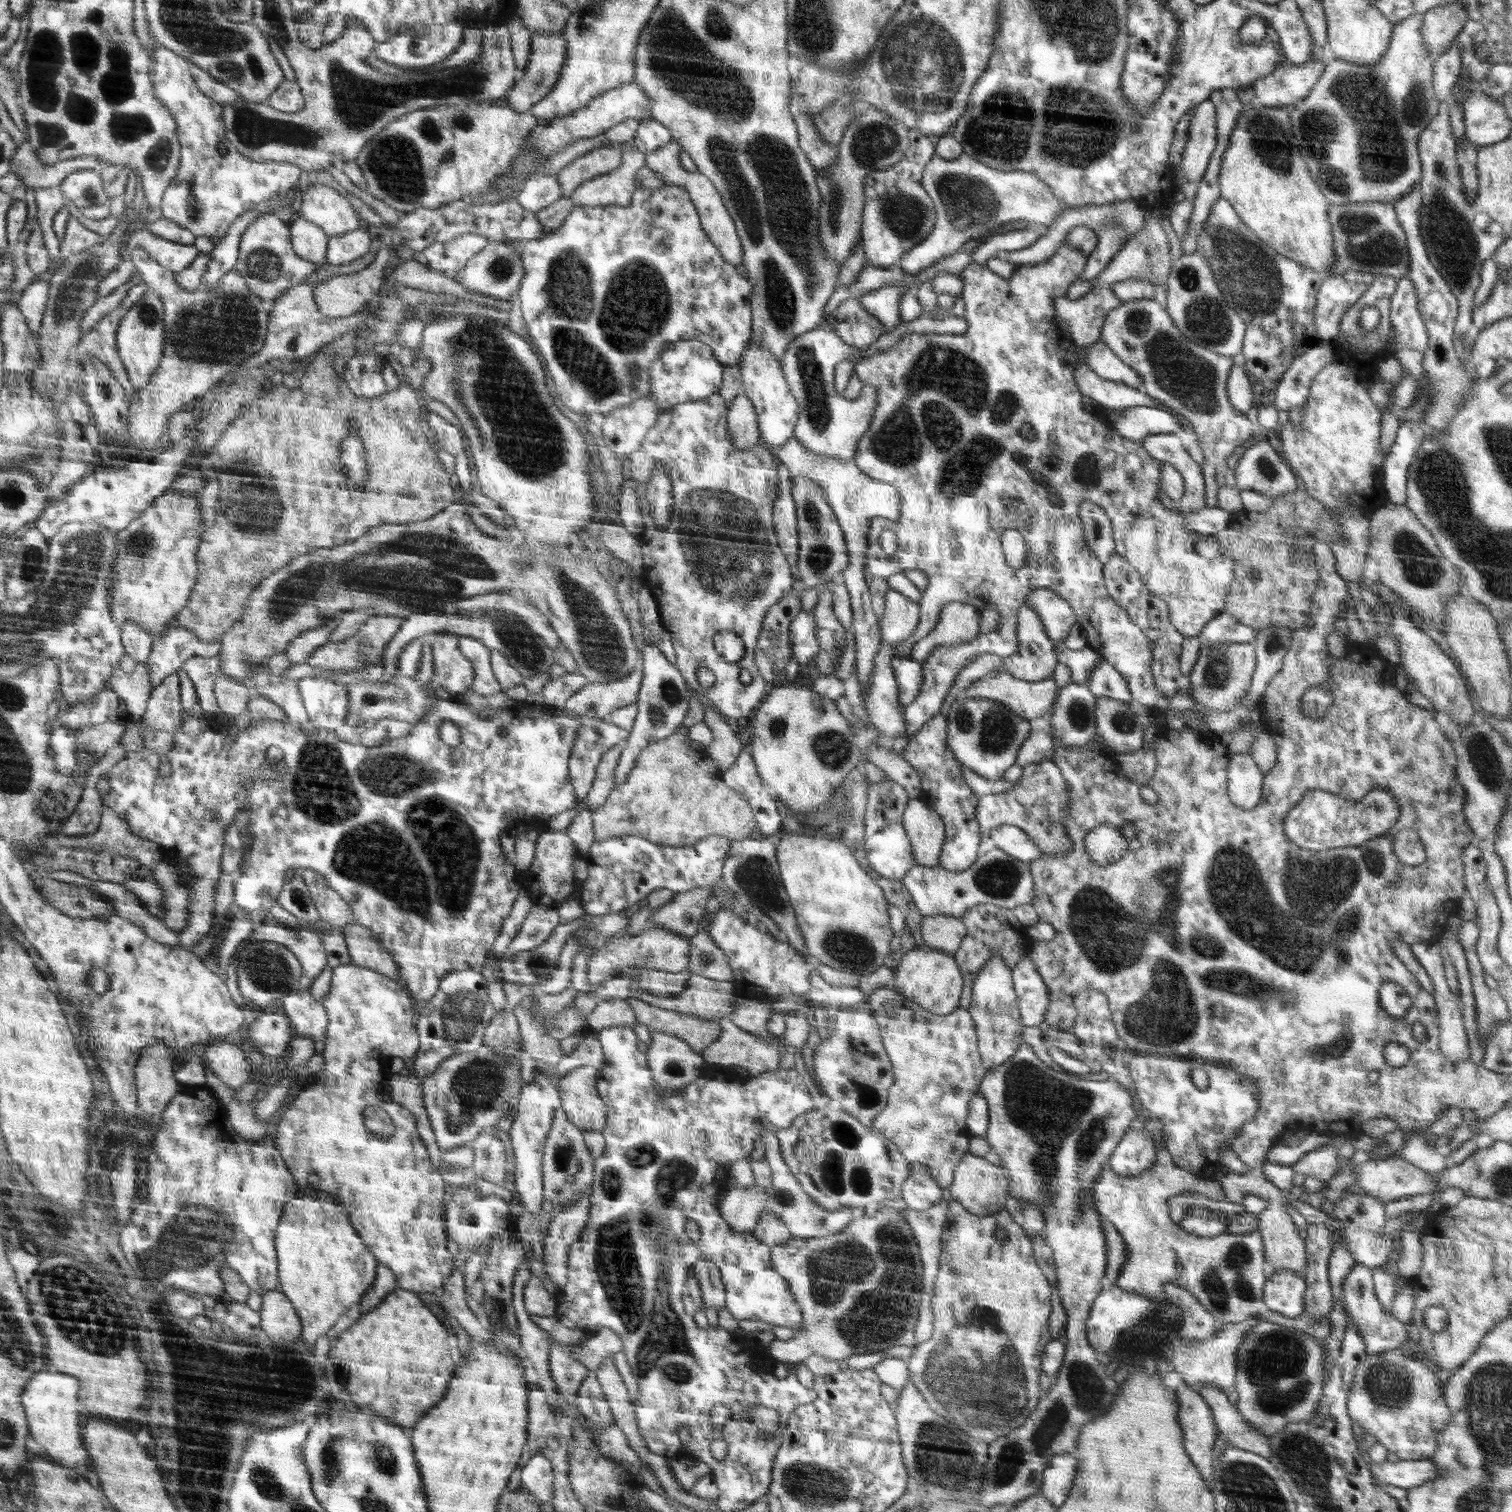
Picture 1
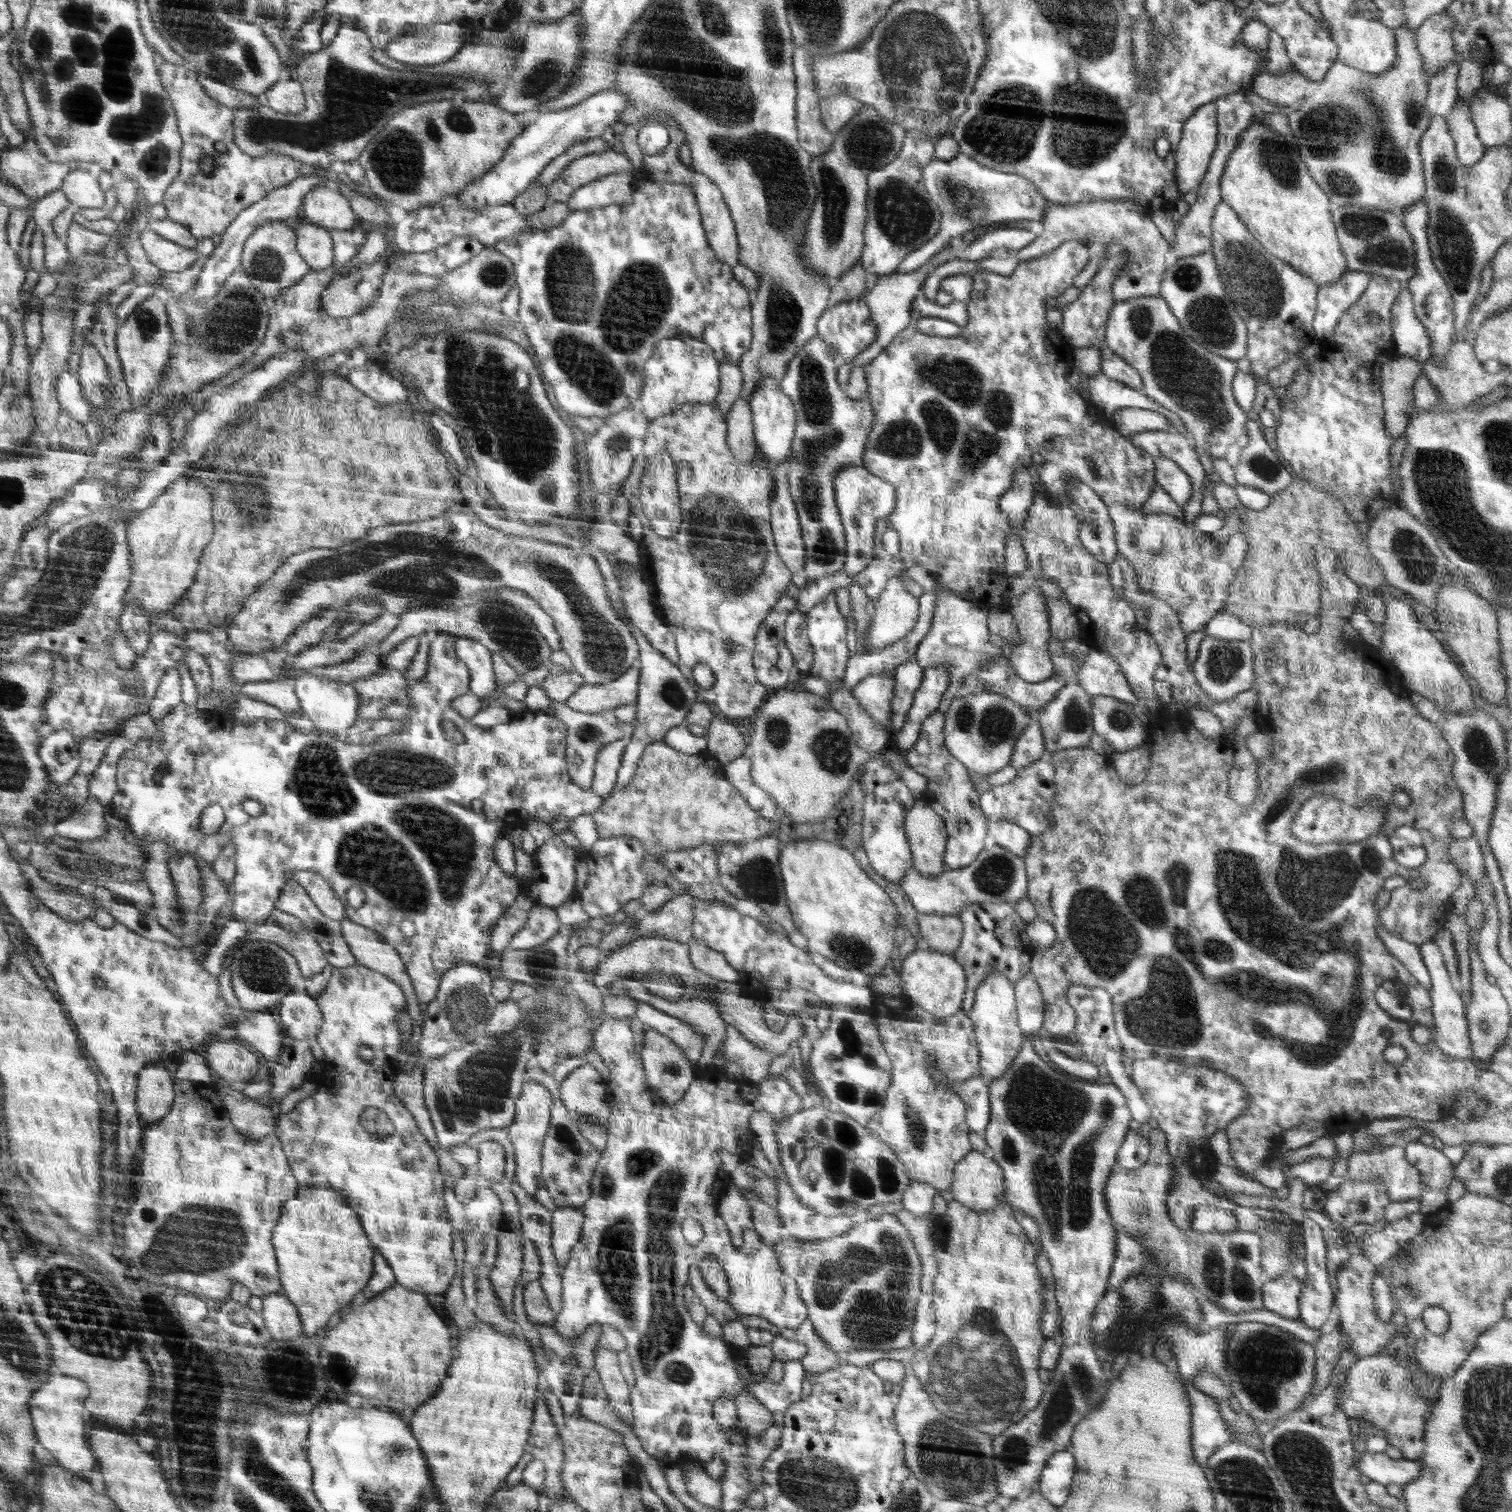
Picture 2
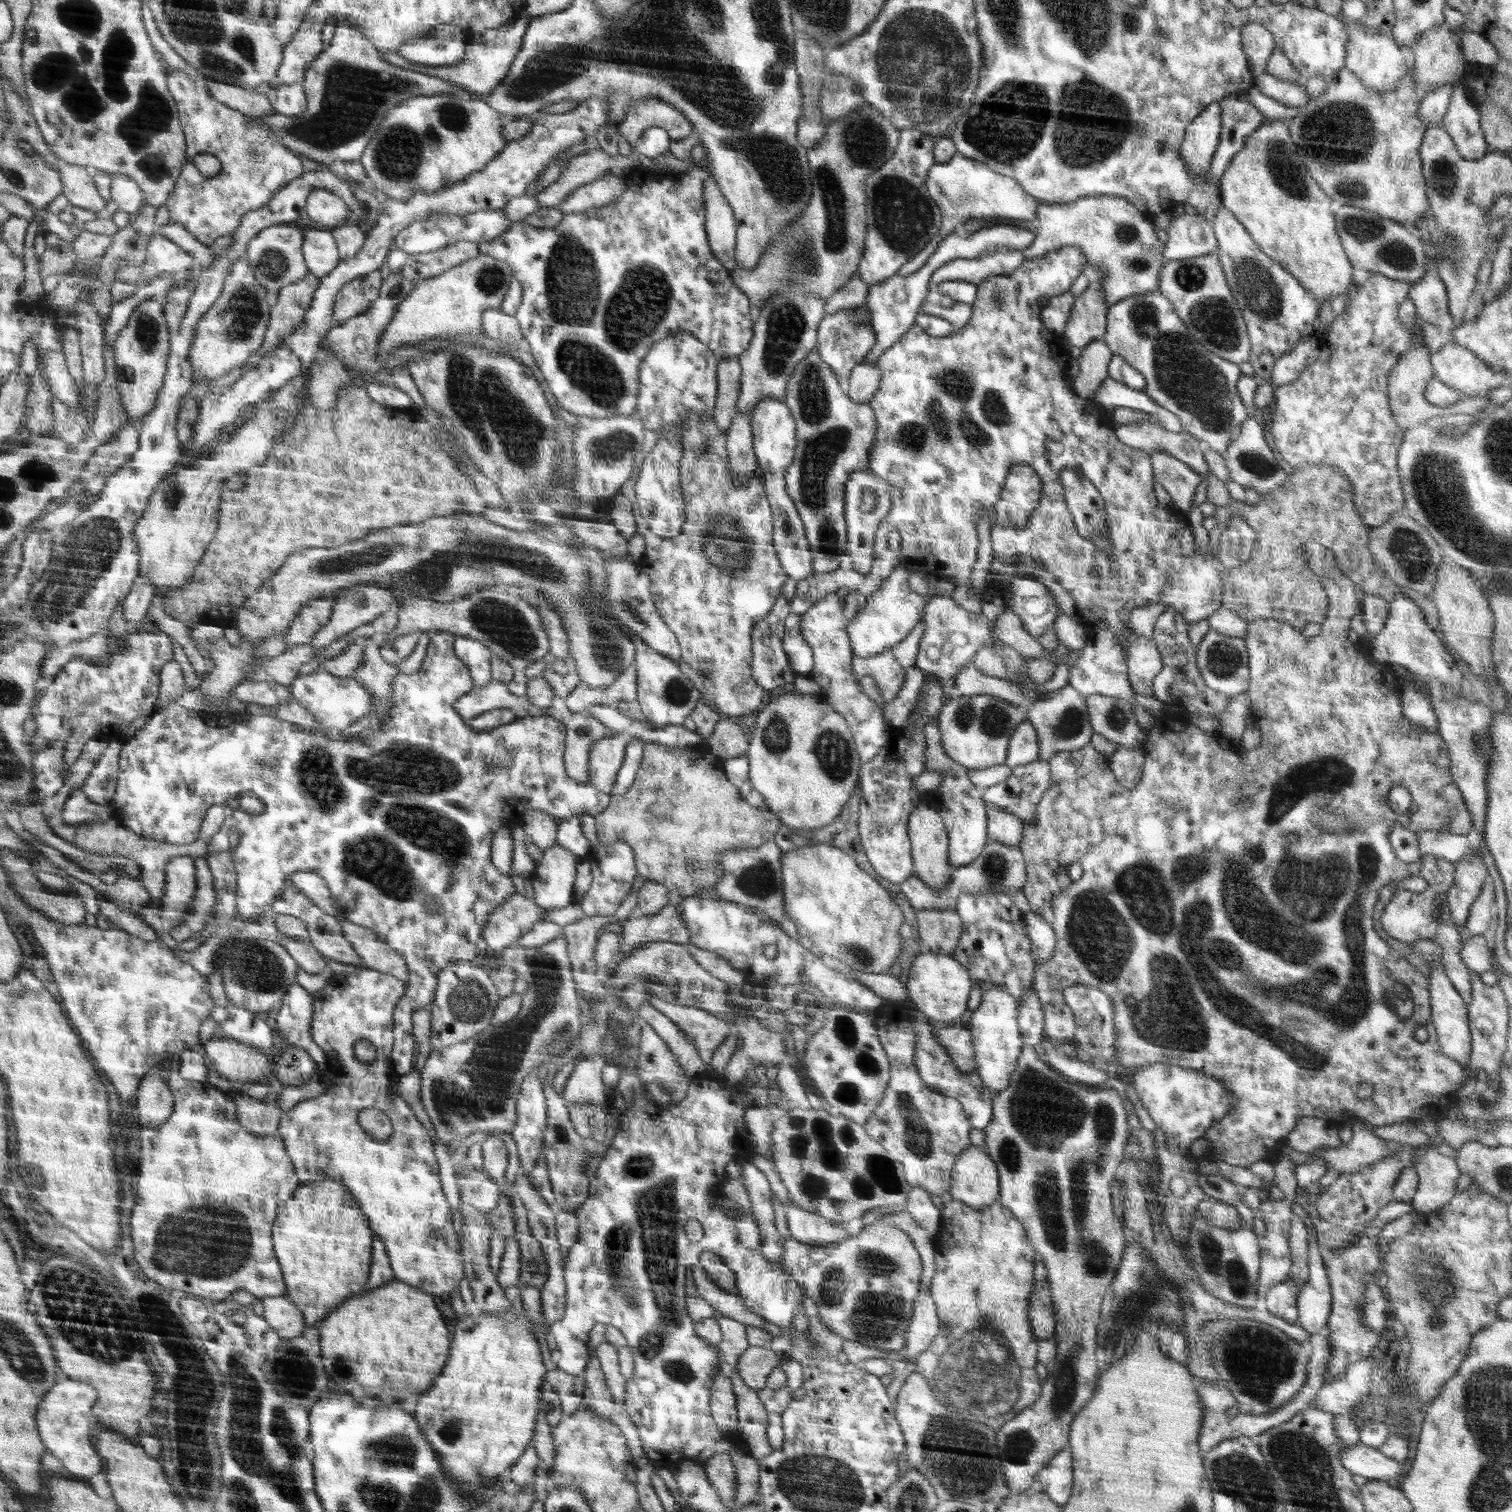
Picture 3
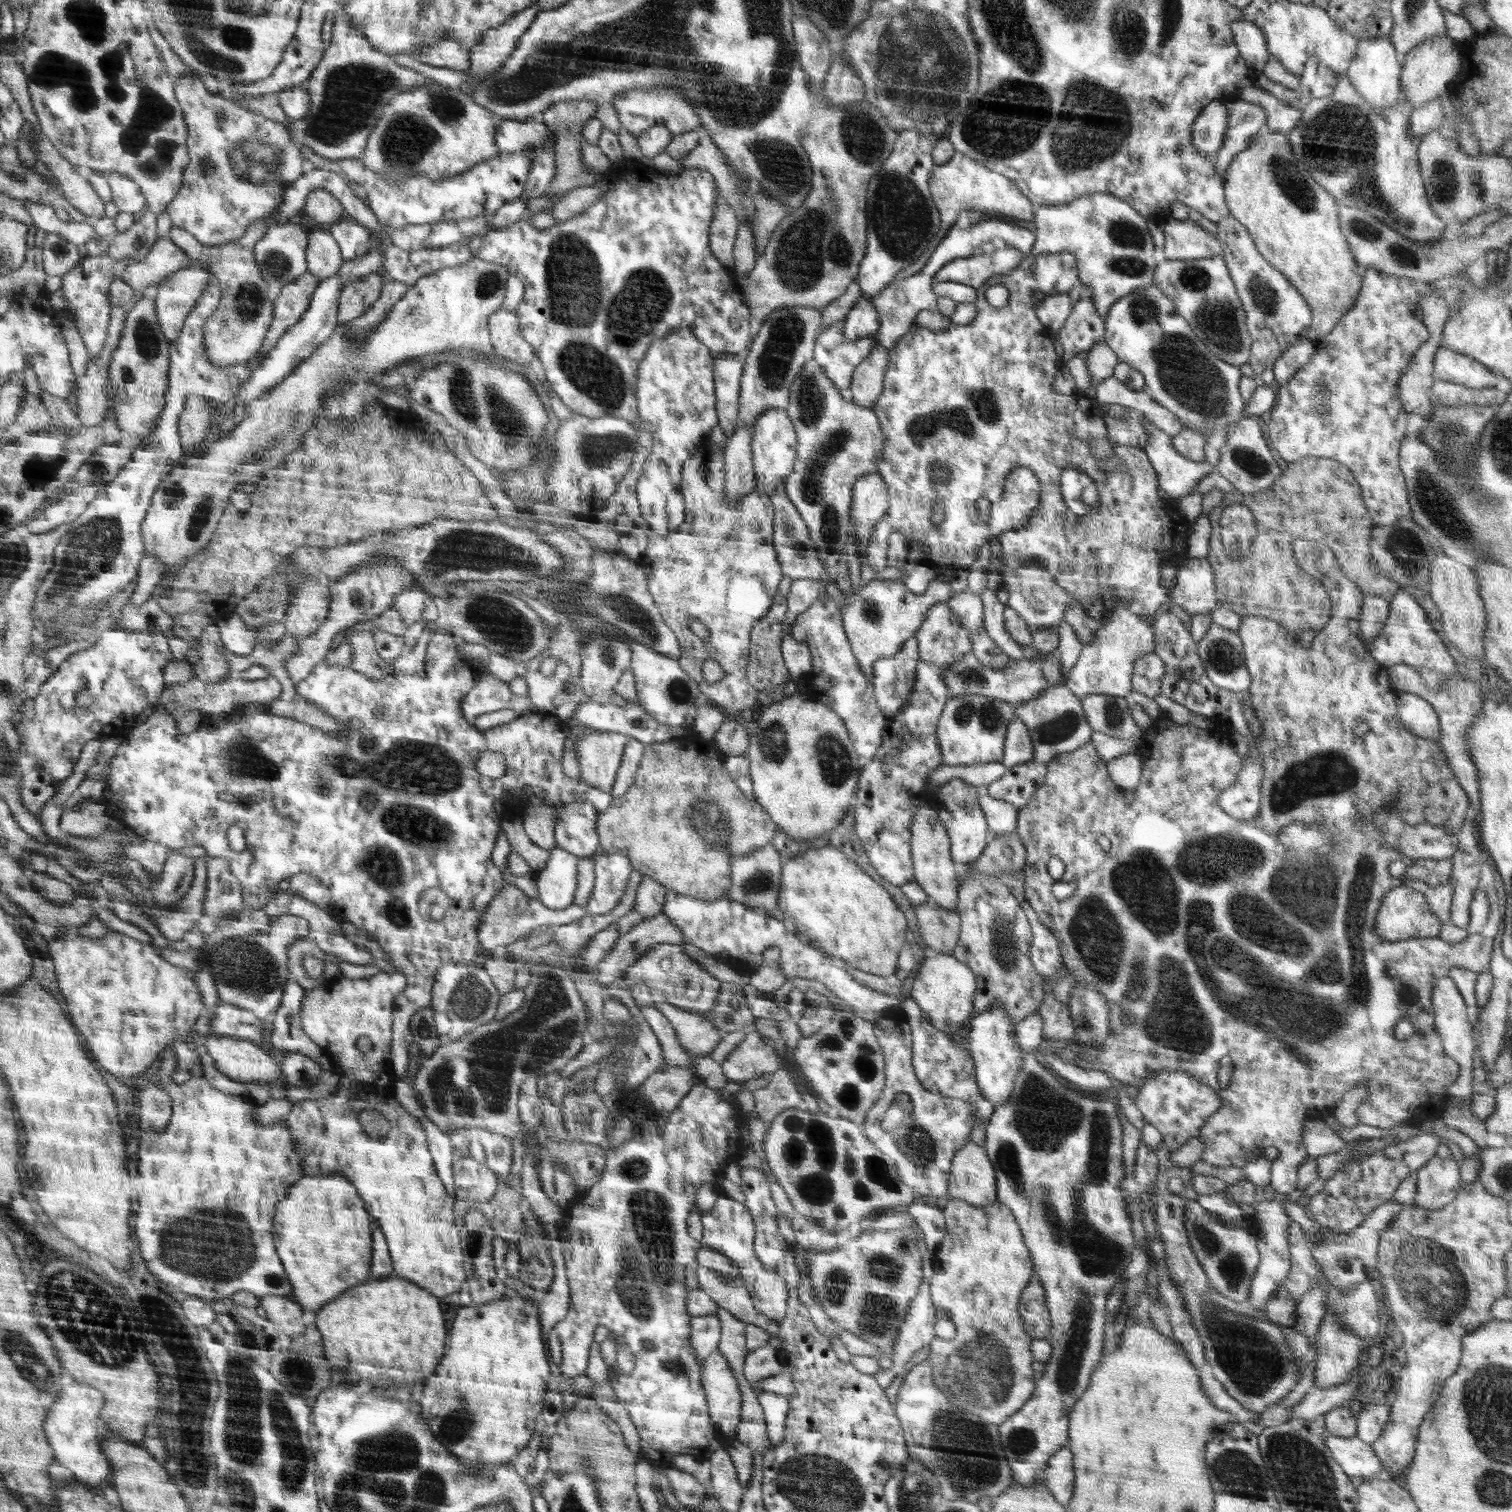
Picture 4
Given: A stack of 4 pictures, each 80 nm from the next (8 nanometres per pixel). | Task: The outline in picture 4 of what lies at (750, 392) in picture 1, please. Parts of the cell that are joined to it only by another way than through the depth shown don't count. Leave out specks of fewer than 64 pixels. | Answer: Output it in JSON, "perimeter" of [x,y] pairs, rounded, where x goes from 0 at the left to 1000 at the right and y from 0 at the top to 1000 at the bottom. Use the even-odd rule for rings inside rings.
{"perimeter":[[[507,271],[497,283],[498,309],[500,325],[510,329],[514,325],[515,319],[518,319],[524,312],[527,302],[527,288],[525,281],[519,271]]]}

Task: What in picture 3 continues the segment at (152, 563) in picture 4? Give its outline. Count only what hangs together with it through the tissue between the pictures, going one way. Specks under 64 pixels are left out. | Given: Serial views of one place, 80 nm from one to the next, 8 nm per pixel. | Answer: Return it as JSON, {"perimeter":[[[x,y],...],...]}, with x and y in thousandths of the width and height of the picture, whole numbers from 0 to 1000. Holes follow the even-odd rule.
{"perimeter":[[[91,382],[87,388],[87,392],[83,395],[81,401],[82,409],[86,412],[85,417],[87,418],[94,418],[93,412],[95,411],[101,395],[102,388],[101,388],[101,386],[98,383]]]}

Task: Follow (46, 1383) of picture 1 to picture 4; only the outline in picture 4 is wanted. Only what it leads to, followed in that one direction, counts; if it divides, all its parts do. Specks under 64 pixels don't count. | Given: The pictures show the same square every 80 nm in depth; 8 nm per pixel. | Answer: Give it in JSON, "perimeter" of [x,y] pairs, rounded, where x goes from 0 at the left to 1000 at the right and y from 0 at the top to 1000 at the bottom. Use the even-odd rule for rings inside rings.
{"perimeter":[[[48,915],[40,919],[40,927],[37,927],[37,933],[32,935],[32,951],[34,951],[34,956],[37,956],[37,966],[41,970],[45,970],[51,979],[58,981],[66,981],[73,975],[71,962],[66,960],[66,943],[65,934],[69,930],[69,923],[61,917]]]}

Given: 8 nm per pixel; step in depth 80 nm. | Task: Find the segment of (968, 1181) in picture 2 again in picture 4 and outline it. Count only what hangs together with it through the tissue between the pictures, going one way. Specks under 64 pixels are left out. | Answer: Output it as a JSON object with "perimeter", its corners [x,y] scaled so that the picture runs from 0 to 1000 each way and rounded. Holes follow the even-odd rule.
{"perimeter":[[[641,754],[632,762],[626,788],[630,793],[639,794],[643,798],[659,795],[659,779],[651,759]]]}

